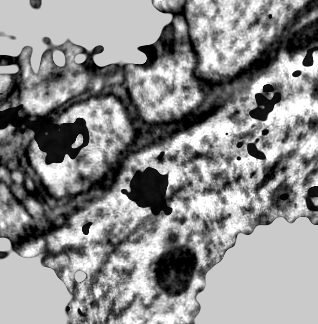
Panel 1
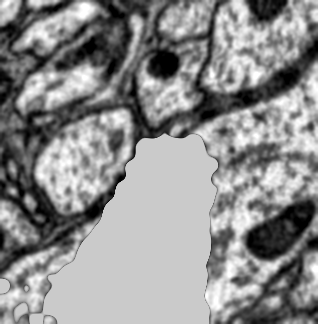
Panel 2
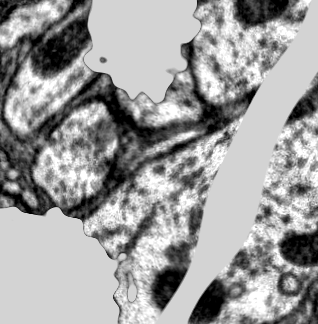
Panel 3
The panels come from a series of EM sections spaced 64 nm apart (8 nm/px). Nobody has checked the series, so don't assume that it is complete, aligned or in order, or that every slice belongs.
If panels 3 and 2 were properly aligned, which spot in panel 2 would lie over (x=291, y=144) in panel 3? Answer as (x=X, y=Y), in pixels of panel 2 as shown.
(x=245, y=129)

